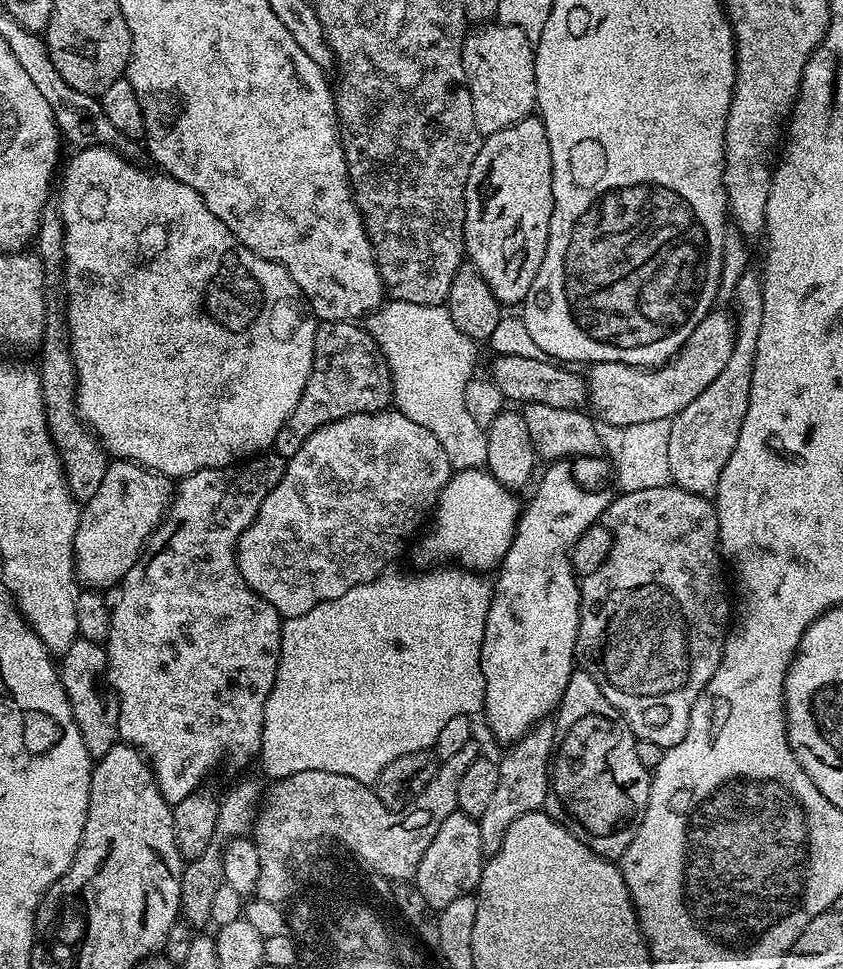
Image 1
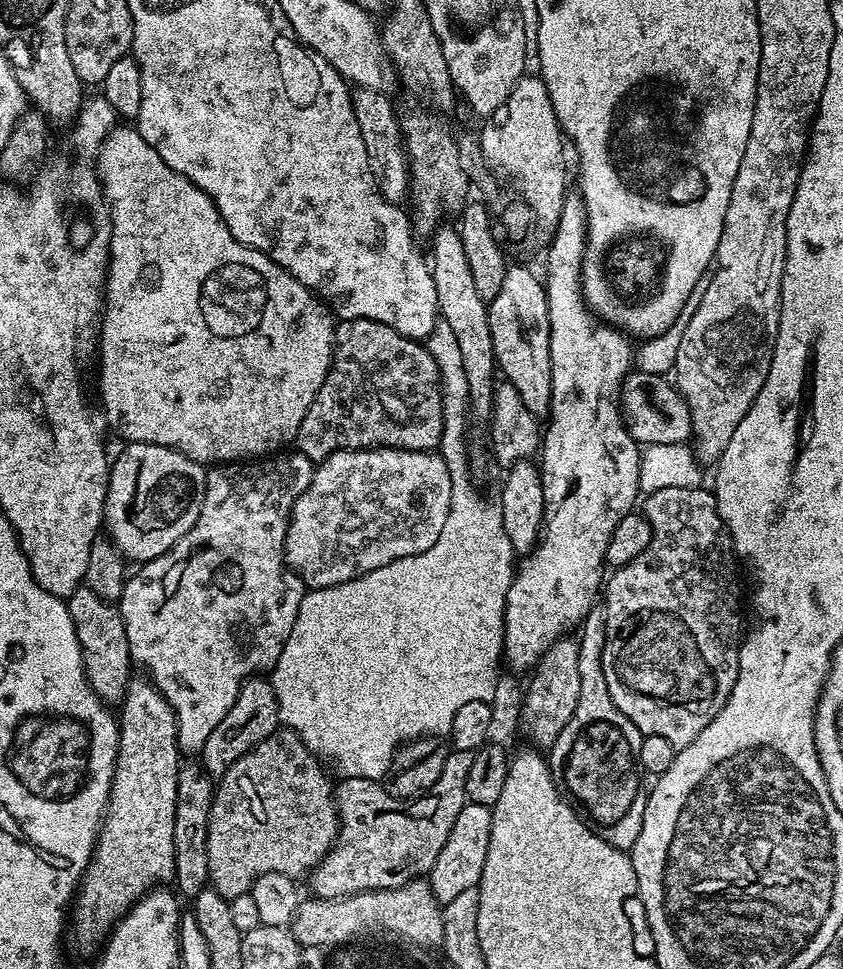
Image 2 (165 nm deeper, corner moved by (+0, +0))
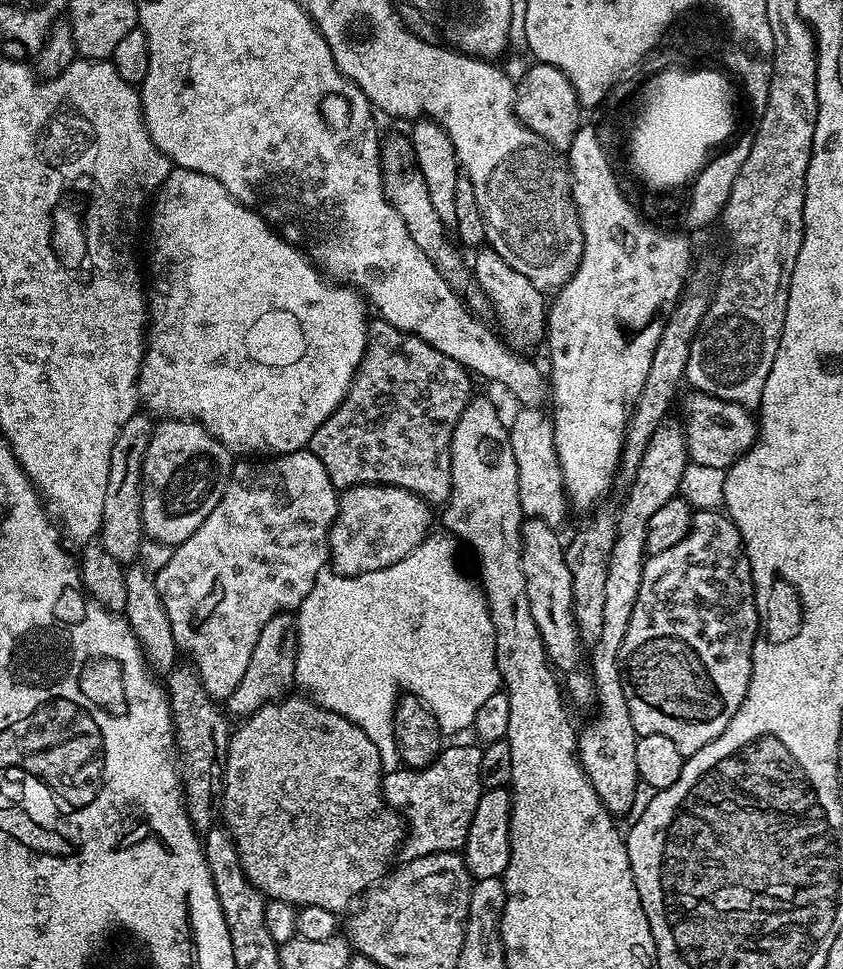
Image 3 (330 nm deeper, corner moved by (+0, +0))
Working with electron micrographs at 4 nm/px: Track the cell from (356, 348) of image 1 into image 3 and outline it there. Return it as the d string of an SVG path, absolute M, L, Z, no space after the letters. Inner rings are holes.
M373 319L368 324L368 345L364 351L364 357L354 374L348 392L334 410L334 414L330 414L330 418L326 418L326 422L322 422L322 426L318 426L318 430L314 430L308 448L318 458L318 462L322 462L322 466L326 466L326 474L330 474L330 482L337 490L353 488L359 484L393 484L399 488L410 490L415 496L421 496L423 500L429 501L433 505L443 505L452 492L450 442L454 438L454 426L458 426L458 418L462 418L462 410L466 410L469 400L474 395L471 379L473 380L473 377L468 369L463 368L458 362L454 362L454 358L446 358L446 354L442 354L442 350L434 350L434 346L422 342L422 338L400 332L393 324L387 324L385 320Z

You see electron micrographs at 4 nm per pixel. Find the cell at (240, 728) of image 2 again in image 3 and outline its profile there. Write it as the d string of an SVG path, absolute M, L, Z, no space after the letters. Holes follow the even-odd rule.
M279 612L266 626L262 626L262 634L258 634L258 642L254 646L254 654L250 654L250 666L246 666L246 674L242 674L242 682L230 694L226 702L229 717L247 718L262 705L273 700L284 699L288 687L296 684L296 618L287 612Z

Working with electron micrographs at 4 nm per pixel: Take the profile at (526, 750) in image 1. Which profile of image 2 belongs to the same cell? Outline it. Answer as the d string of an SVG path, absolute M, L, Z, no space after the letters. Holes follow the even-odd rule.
M561 638L541 654L536 663L532 681L524 692L524 709L520 712L520 724L528 735L529 745L540 750L551 749L553 742L562 734L566 722L570 722L570 714L574 714L574 706L578 706L578 646L579 639Z

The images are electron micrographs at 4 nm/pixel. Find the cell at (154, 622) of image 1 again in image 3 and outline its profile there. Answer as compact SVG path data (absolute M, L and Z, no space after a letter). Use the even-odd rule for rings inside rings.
M311 450L287 452L285 456L271 458L252 458L249 464L237 463L232 469L232 476L224 491L224 497L206 514L206 522L186 538L186 542L175 545L171 549L172 557L160 568L160 573L155 573L156 589L162 598L162 606L166 606L166 615L170 618L170 630L174 630L174 642L181 653L184 652L187 659L201 678L201 686L210 693L213 700L227 702L230 694L242 682L242 674L246 674L246 666L250 666L250 654L254 654L254 646L258 642L258 634L262 634L262 626L270 622L279 612L291 613L300 607L300 604L310 594L310 586L314 586L316 575L329 563L328 535L332 524L336 520L338 511L338 490L330 482L330 474L326 474L326 466L318 462L318 458Z

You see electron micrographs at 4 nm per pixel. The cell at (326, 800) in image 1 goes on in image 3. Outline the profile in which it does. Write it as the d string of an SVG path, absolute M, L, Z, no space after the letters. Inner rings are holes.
M475 743L472 744L445 747L435 762L419 770L400 766L397 772L383 773L380 790L384 800L406 821L406 835L398 849L401 861L435 852L460 852L463 849L466 834L470 830L470 818L474 818L482 791L482 751Z

